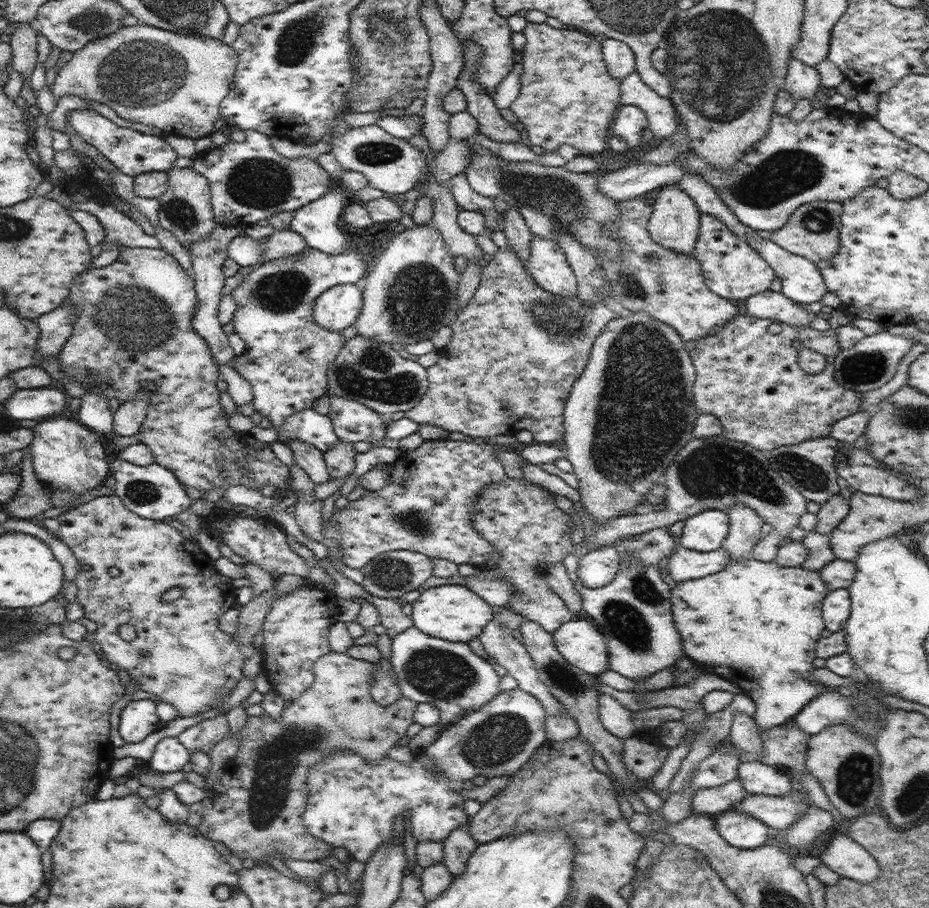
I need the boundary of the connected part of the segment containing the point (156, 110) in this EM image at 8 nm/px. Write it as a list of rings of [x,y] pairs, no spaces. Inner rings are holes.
[[[144,24],[123,26],[118,32],[115,32],[110,36],[105,36],[104,38],[97,38],[86,44],[86,46],[83,46],[80,50],[74,51],[72,59],[69,60],[69,62],[58,72],[56,80],[54,80],[54,84],[51,87],[51,92],[54,94],[54,99],[56,101],[58,101],[60,97],[66,97],[66,94],[76,94],[76,96],[84,99],[86,102],[96,101],[110,107],[124,120],[148,124],[148,126],[156,126],[156,128],[160,128],[163,131],[164,136],[175,135],[196,140],[203,137],[209,137],[214,131],[216,131],[214,123],[221,118],[220,110],[222,100],[232,90],[234,72],[238,61],[238,53],[232,48],[232,45],[226,44],[222,40],[210,37],[176,34],[169,30]]]

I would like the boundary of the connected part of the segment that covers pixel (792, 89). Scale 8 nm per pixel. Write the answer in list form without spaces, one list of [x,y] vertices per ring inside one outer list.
[[[791,57],[788,65],[788,73],[784,80],[784,87],[791,94],[794,101],[812,99],[820,89],[820,74],[815,67],[800,62],[797,58]]]

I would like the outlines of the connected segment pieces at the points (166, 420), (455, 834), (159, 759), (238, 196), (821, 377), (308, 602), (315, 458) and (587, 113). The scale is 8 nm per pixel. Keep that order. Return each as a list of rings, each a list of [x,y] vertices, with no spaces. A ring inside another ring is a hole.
[[[161,246],[158,248],[124,247],[119,251],[119,257],[112,264],[101,266],[100,268],[91,266],[86,272],[77,274],[70,285],[69,296],[66,301],[68,301],[68,299],[73,306],[77,306],[77,317],[72,325],[72,334],[69,336],[66,344],[64,344],[60,355],[57,356],[61,371],[67,378],[71,378],[71,380],[74,380],[74,382],[82,386],[83,390],[86,390],[86,392],[104,394],[109,399],[117,398],[121,403],[135,398],[139,390],[144,390],[144,382],[153,382],[156,385],[156,390],[150,391],[150,394],[147,396],[148,410],[146,418],[142,423],[139,436],[140,442],[146,444],[150,449],[154,463],[165,466],[172,474],[176,475],[176,478],[181,483],[192,486],[192,488],[199,488],[202,493],[211,488],[216,488],[217,486],[224,488],[226,491],[234,484],[245,484],[248,488],[254,488],[254,490],[258,491],[267,484],[273,486],[276,490],[282,488],[282,492],[290,490],[291,484],[288,482],[291,477],[290,469],[274,455],[270,443],[260,442],[252,435],[237,432],[230,427],[228,423],[230,415],[224,413],[220,405],[221,392],[218,391],[216,387],[216,382],[221,378],[220,366],[218,366],[217,362],[212,358],[208,343],[193,327],[193,318],[198,310],[195,280],[191,273],[185,271],[178,261],[172,257],[172,254],[169,254],[168,251]]]
[[[469,822],[459,827],[452,830],[443,842],[443,863],[454,877],[467,870],[468,859],[479,845],[479,842],[470,836]]]
[[[169,736],[158,742],[149,760],[149,766],[161,773],[176,772],[182,770],[190,760],[189,750],[178,740],[178,737]]]
[[[246,130],[245,142],[228,140],[225,146],[198,154],[189,167],[208,179],[214,219],[222,226],[249,228],[278,212],[294,213],[333,189],[331,176],[317,160],[284,158],[274,151],[266,135],[254,130]]]
[[[736,314],[724,324],[722,330],[700,338],[689,352],[696,373],[693,386],[695,407],[699,412],[718,418],[726,438],[749,444],[766,453],[779,446],[800,444],[811,438],[826,438],[830,436],[830,428],[835,422],[862,410],[863,395],[847,391],[836,382],[834,359],[840,352],[839,338],[834,329],[819,331],[811,326],[793,327],[774,318]],[[802,348],[810,348],[826,358],[827,365],[821,374],[808,374],[802,370],[799,365]]]
[[[306,583],[304,586],[274,600],[259,634],[264,637],[264,674],[272,689],[287,703],[300,698],[312,685],[314,663],[331,651],[328,643],[331,627],[338,621],[339,605],[333,592]]]
[[[288,439],[284,441],[294,453],[294,461],[301,466],[316,484],[329,482],[331,476],[323,457],[323,451],[309,442]]]
[[[529,22],[522,32],[526,37],[523,52],[518,55],[523,64],[520,75],[521,90],[510,110],[528,130],[528,138],[536,150],[557,152],[563,144],[578,149],[579,155],[598,157],[610,149],[611,125],[617,110],[622,106],[621,80],[612,78],[602,54],[601,42],[591,34],[576,28],[556,29],[547,23]]]

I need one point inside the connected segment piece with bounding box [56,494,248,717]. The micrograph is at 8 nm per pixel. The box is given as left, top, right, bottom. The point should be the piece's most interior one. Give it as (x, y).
(189, 662)

